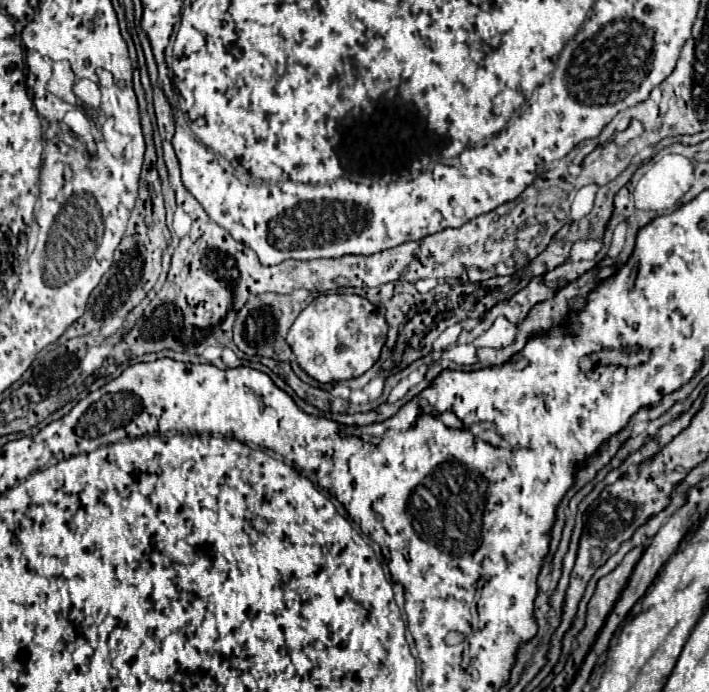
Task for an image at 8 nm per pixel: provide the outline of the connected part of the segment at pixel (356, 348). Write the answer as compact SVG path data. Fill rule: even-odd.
M321 294L297 316L287 344L305 374L321 384L331 384L365 374L381 356L387 328L387 320L369 300L355 294Z

